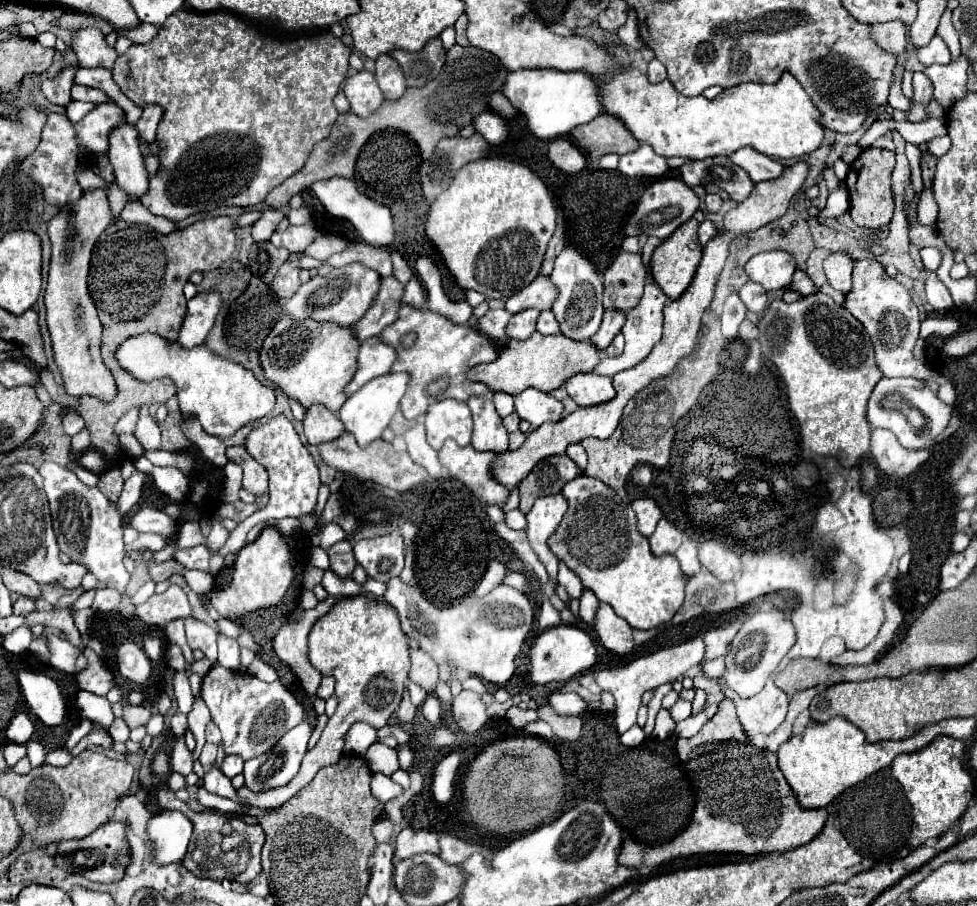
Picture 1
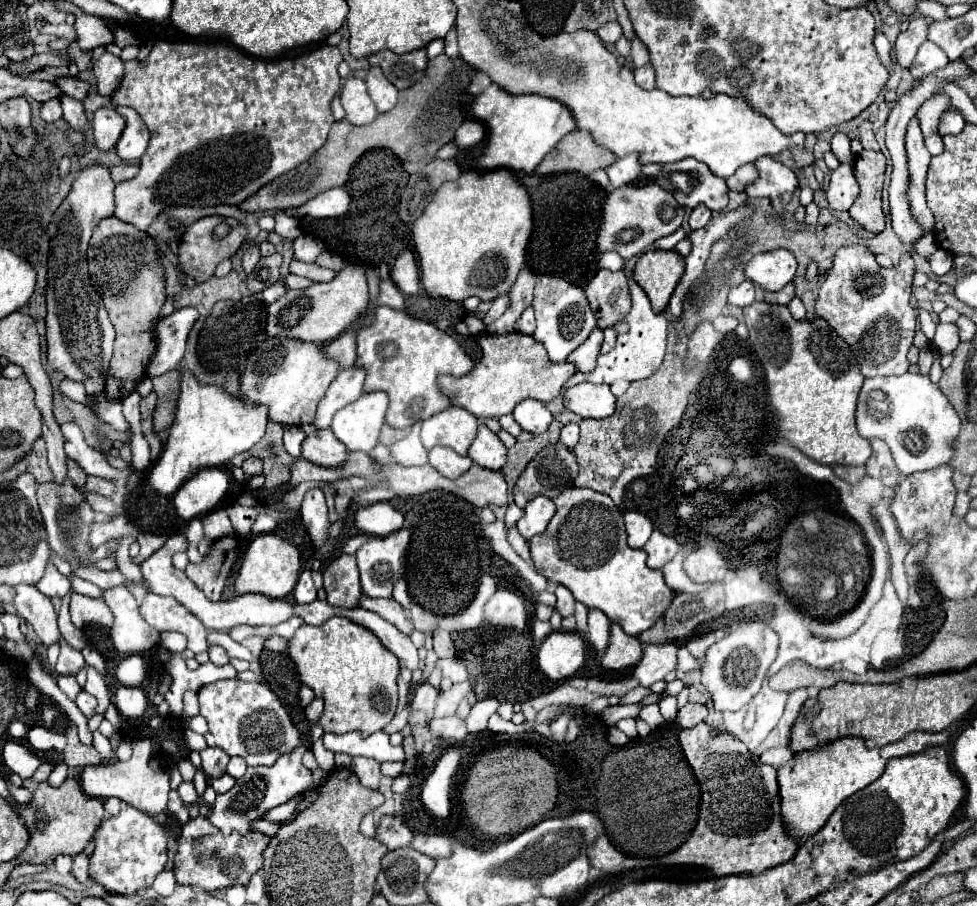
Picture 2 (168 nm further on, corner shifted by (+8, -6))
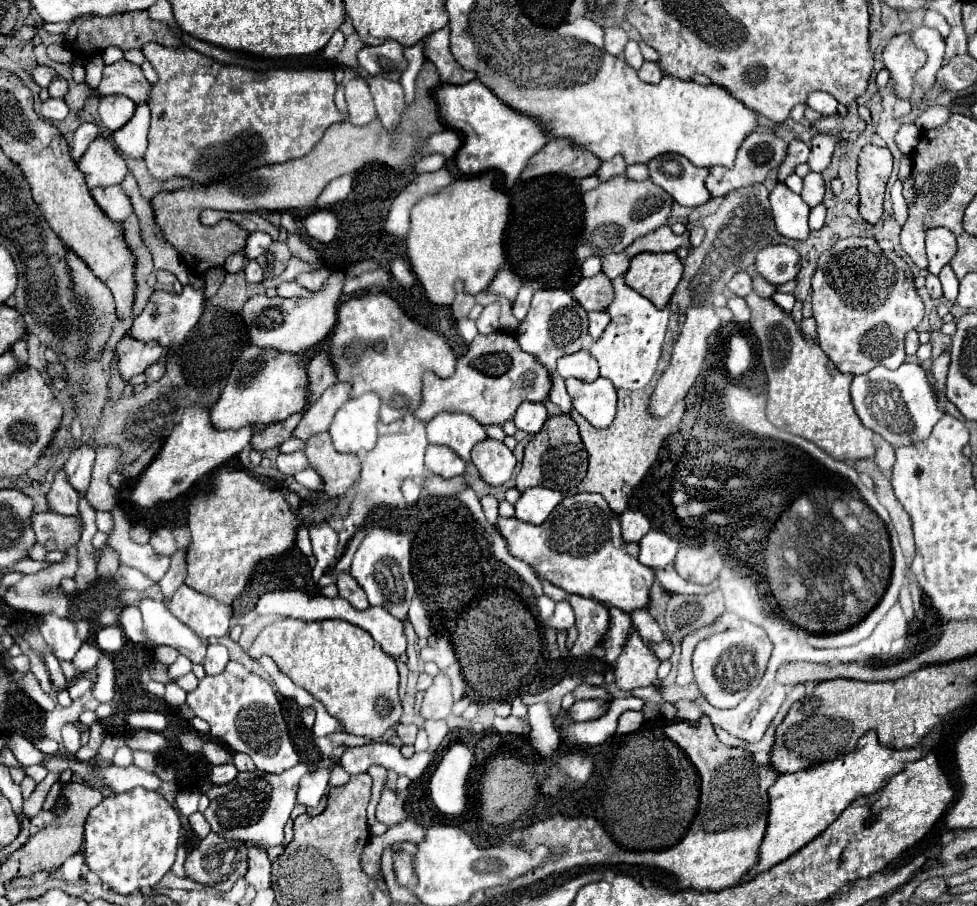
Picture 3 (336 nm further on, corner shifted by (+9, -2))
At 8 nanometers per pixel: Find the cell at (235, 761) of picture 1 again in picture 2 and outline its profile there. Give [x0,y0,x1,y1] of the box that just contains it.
[227,758,247,778]

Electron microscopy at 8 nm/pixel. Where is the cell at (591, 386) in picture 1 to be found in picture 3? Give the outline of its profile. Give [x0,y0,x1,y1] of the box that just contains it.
[566,378,616,428]

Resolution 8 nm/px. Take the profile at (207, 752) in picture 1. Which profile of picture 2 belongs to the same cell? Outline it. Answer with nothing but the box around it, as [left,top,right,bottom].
[201,748,229,778]

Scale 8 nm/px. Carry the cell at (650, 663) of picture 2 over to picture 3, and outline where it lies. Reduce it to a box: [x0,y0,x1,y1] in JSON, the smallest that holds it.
[630,608,664,642]

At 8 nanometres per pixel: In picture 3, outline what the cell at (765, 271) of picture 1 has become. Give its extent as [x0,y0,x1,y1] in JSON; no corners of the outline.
[756,244,800,286]

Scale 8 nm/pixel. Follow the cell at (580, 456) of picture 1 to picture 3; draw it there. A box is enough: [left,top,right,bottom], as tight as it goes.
[516,288,588,414]

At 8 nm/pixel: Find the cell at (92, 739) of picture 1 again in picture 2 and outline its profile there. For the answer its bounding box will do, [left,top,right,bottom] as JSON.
[48,762,68,787]

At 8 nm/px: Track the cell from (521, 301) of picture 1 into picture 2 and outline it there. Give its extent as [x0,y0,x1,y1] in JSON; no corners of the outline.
[483,296,509,324]

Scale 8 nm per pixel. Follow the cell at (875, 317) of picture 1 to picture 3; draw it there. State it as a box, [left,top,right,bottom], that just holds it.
[812,238,924,374]

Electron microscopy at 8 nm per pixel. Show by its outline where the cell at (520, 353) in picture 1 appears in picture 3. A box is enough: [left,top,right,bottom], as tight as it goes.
[414,332,550,426]

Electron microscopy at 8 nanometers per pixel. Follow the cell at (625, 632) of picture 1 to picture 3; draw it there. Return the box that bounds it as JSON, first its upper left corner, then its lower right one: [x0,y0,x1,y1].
[616,632,660,690]

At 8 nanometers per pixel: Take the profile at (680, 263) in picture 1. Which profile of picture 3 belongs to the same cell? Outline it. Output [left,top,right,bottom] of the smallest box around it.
[624,252,682,308]

